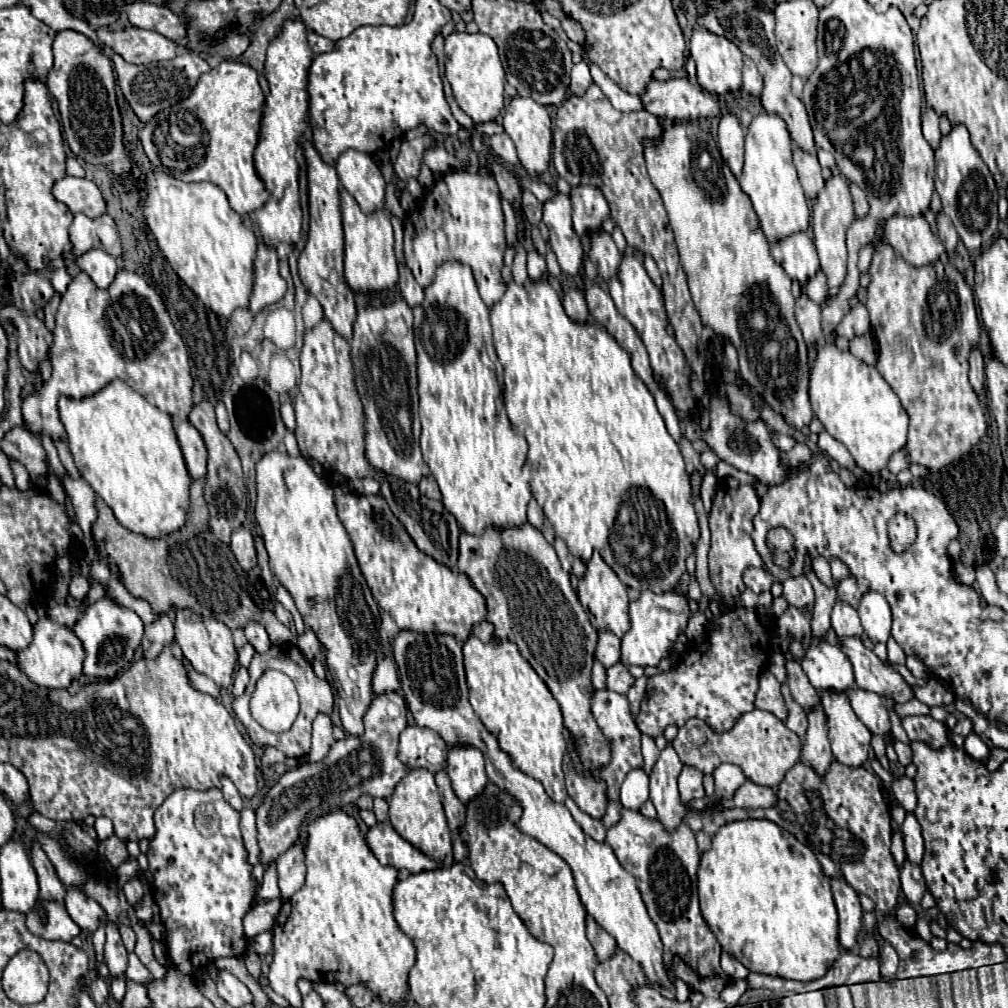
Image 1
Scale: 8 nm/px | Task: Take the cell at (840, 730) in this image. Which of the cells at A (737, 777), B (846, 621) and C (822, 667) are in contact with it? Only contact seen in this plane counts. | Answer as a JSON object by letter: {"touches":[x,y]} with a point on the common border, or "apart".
{"A":"apart","B":"apart","C":{"touches":[831,689]}}

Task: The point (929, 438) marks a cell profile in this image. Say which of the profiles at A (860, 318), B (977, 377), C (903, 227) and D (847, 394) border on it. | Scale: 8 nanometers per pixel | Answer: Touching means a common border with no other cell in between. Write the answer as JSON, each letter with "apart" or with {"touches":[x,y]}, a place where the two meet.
{"A":{"touches":[868,316]},"B":{"touches":[968,370]},"C":{"touches":[906,260]},"D":{"touches":[899,401]}}

